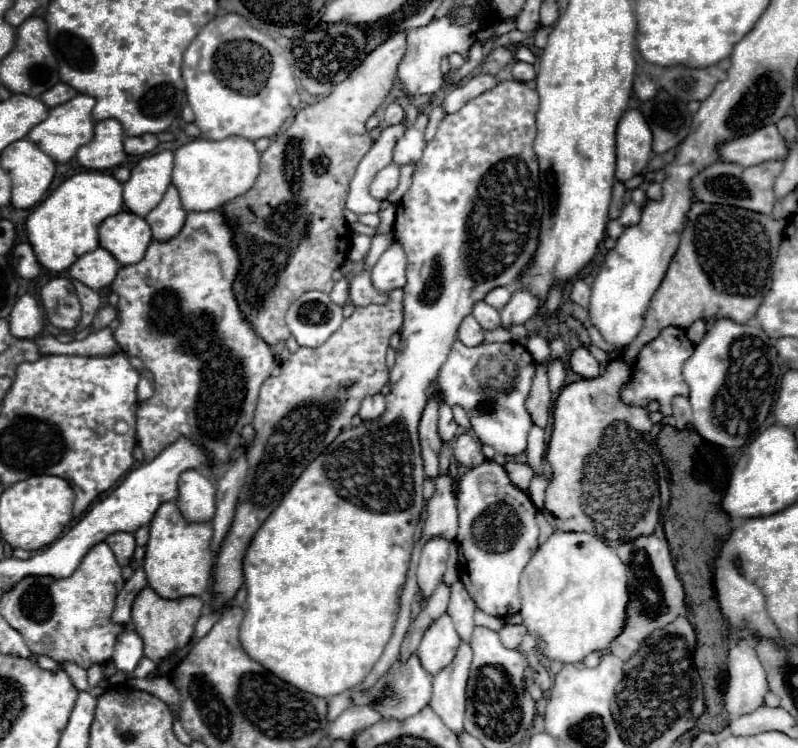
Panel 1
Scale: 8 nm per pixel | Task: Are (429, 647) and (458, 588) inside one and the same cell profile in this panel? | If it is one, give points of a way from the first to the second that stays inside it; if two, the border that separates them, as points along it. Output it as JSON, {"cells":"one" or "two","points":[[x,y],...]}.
{"cells":"two","points":[[447,613],[450,615],[450,618],[454,623],[456,632],[458,633],[458,636],[461,638],[461,641]]}

